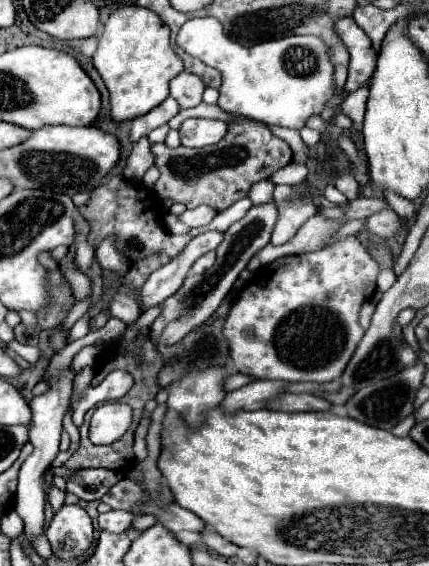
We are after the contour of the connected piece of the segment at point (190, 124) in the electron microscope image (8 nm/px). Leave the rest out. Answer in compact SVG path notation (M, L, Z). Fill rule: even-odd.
M188 118L180 126L180 140L182 146L188 148L204 148L210 144L216 144L224 138L224 132L228 130L226 122L222 120L210 120L210 118Z

